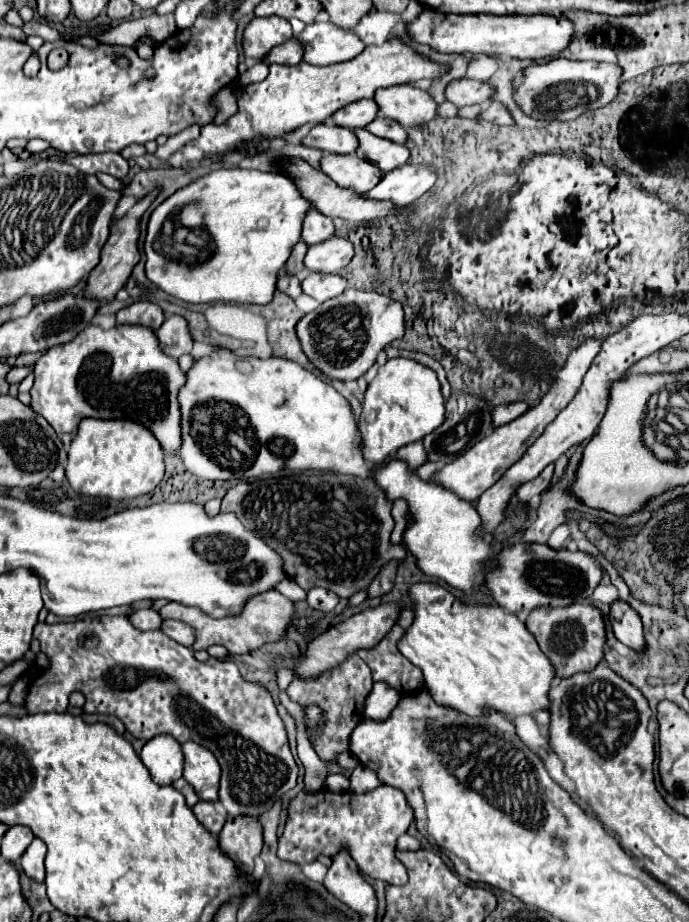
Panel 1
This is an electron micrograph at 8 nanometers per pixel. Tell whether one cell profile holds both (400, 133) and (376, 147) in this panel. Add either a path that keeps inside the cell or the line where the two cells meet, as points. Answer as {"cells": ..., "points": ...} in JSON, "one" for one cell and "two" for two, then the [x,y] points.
{"cells":"two","points":[[365,128],[370,134],[374,134],[378,138],[385,138],[405,145]]}

